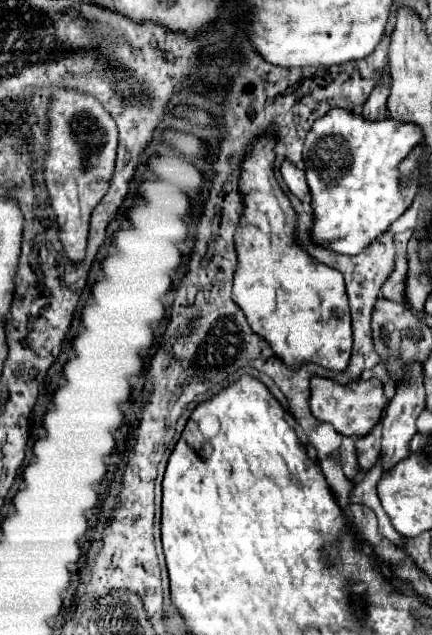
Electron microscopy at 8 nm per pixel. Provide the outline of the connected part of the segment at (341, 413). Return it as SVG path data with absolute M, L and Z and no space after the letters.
M312 376L310 392L312 414L322 422L330 422L336 428L336 432L344 436L366 436L382 418L382 410L386 408L388 402L378 380L352 380L348 384L338 384L332 378Z

